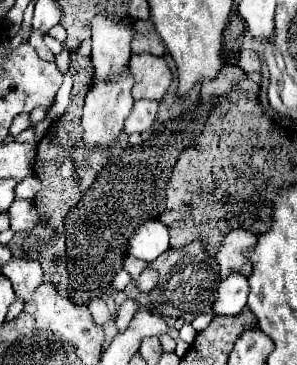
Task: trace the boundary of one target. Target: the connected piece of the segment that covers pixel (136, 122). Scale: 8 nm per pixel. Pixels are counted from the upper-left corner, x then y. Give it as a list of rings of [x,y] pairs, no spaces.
[[[138,100],[134,102],[132,114],[128,116],[126,124],[124,124],[124,132],[126,134],[134,134],[134,132],[146,132],[154,118],[156,118],[156,110],[158,110],[158,102],[154,100]]]

